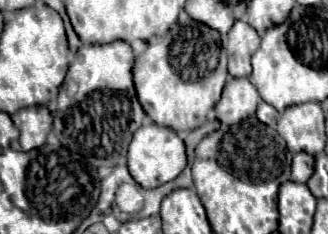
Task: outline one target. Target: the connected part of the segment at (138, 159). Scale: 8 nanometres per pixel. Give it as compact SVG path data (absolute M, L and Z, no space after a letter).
M150 122L150 124L140 126L134 132L134 138L128 148L128 170L142 188L158 188L174 180L184 168L186 168L184 140L174 130Z

